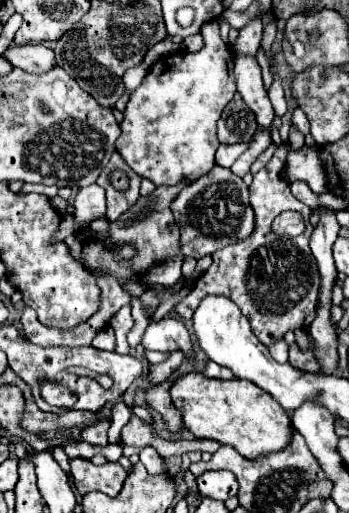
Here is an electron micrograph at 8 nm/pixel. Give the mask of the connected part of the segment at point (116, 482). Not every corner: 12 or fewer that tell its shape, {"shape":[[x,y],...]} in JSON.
{"shape":[[71,461],[81,495],[101,491],[115,497],[127,471],[119,463]]}

